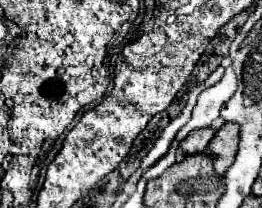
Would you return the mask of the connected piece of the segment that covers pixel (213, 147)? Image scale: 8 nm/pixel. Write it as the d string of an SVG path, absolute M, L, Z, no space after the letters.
M226 122L208 144L208 152L214 160L216 174L224 174L232 166L240 142L240 126L236 122Z

